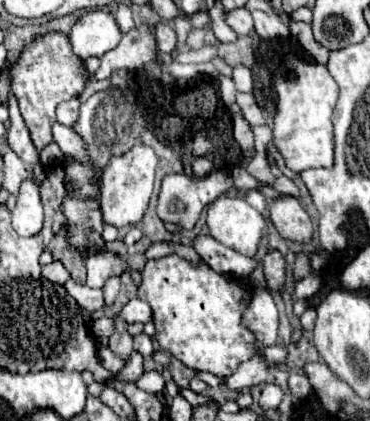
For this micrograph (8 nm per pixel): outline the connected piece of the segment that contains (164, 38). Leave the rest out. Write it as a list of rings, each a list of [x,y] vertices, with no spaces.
[[[167,22],[155,24],[155,34],[157,34],[157,48],[163,54],[173,54],[177,50],[177,34]]]

